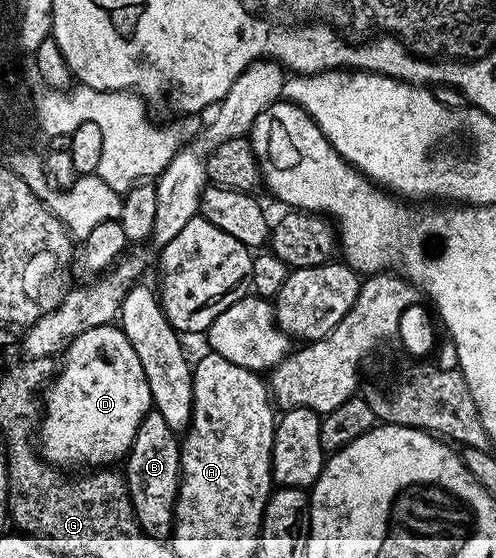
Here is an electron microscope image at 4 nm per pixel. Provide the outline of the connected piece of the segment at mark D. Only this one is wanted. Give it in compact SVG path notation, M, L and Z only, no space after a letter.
M109 325L98 329L86 329L62 353L64 364L59 364L54 378L42 395L42 414L38 420L38 449L45 460L55 467L62 465L86 465L88 469L100 469L116 465L127 456L133 445L140 422L153 410L150 386L142 371L138 353L126 341L126 333L119 326Z

